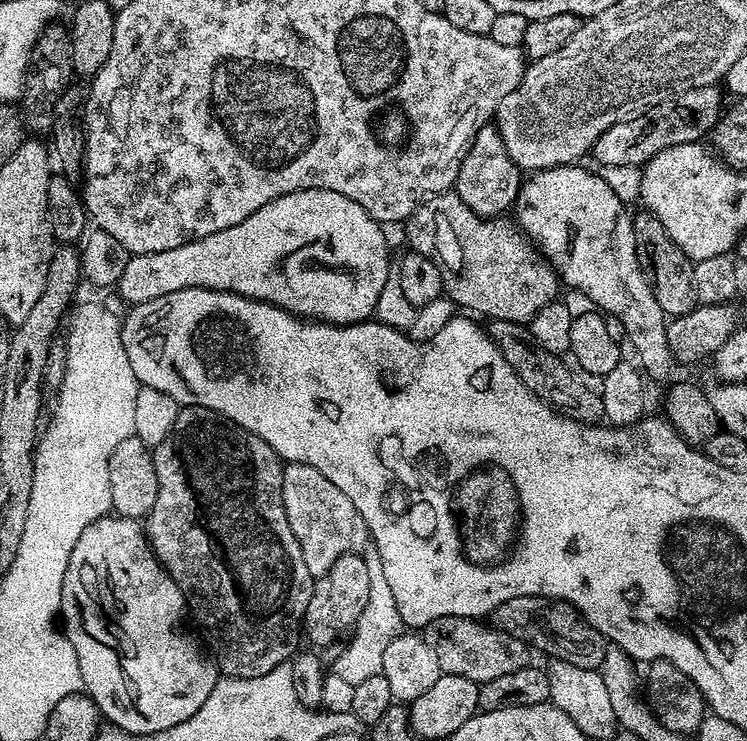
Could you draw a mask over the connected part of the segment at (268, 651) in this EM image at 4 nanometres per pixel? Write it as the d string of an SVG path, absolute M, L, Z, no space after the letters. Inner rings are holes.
M184 406L181 407L174 422L174 430L170 430L170 434L166 434L164 441L153 451L152 461L158 474L158 498L154 498L152 512L146 517L148 546L160 561L160 565L167 570L182 590L187 607L190 609L190 616L200 623L200 628L204 631L209 646L212 647L210 656L217 669L226 676L250 678L256 681L263 672L269 672L277 664L288 664L297 651L296 643L302 640L304 615L306 606L310 606L314 577L310 574L310 570L306 570L306 558L302 558L302 546L298 546L298 538L294 530L290 530L290 522L286 518L282 498L285 465L278 453L266 442L262 442L262 438L250 434L234 422L225 420L220 413L199 406Z

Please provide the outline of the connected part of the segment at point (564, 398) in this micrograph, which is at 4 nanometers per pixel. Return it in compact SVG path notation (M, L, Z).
M492 320L489 325L486 328L489 338L500 347L500 353L506 358L506 362L510 362L518 378L526 382L528 389L539 400L546 402L563 416L583 424L594 424L604 420L604 407L599 391L586 386L586 382L582 382L580 372L564 356L555 356L550 354L550 350L545 350L538 338L534 338L528 324Z

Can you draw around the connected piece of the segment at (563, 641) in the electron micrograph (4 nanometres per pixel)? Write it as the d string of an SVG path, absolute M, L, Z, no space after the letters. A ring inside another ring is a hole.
M523 596L502 602L490 614L492 627L518 638L529 649L545 652L552 660L570 662L582 670L598 670L604 664L610 644L578 609L562 601L549 601L547 596Z

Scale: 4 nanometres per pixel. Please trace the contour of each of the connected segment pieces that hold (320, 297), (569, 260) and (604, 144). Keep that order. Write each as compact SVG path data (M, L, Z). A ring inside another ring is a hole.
M307 188L290 194L282 194L282 198L274 198L274 202L266 202L262 210L254 210L250 218L238 222L238 226L230 226L218 234L210 234L201 240L187 240L182 246L174 246L174 250L162 250L158 254L132 254L126 262L125 274L118 283L118 295L125 305L132 306L132 298L128 296L149 296L162 298L162 294L170 294L187 288L209 288L215 292L236 292L251 300L260 300L263 304L273 304L284 308L301 318L307 318L326 324L358 324L361 320L369 319L378 306L378 294L382 294L382 286L386 286L390 269L388 269L388 240L384 237L385 229L358 202L346 198L346 194L334 194L334 190Z
M561 164L559 168L544 168L541 172L531 173L521 183L514 205L514 220L520 231L540 249L544 259L550 261L552 269L569 289L580 291L601 313L610 314L622 322L627 343L632 343L640 351L639 367L651 379L653 376L656 380L664 380L674 367L668 341L668 320L662 306L658 306L658 298L654 298L646 274L638 262L633 213L627 210L624 201L602 178L583 166Z
M717 85L702 86L671 96L661 104L648 108L645 112L632 116L629 120L618 122L594 142L591 155L606 166L634 166L647 164L654 154L670 146L682 146L703 141L716 126L722 115L720 92ZM704 136L704 137L703 137Z

